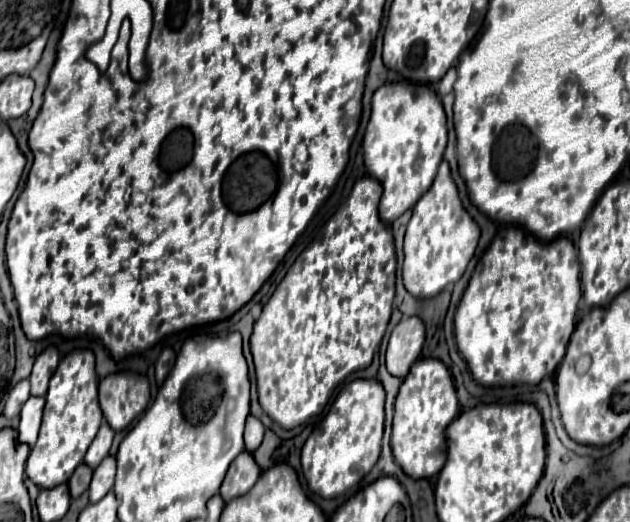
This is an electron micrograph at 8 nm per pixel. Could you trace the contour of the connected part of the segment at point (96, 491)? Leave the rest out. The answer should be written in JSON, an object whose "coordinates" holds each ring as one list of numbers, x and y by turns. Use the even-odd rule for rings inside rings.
{"coordinates":[[106,456,100,462,100,466,94,470,94,476,90,482,90,502,98,502,112,490,114,476,116,476,116,458]]}

